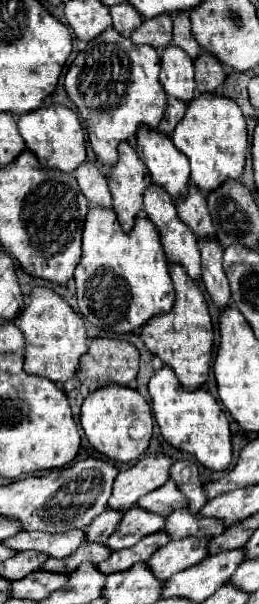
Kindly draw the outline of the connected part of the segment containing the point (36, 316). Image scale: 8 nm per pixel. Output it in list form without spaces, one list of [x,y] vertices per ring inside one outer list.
[[[35,287],[31,303],[21,311],[19,329],[25,335],[25,371],[47,377],[55,383],[65,383],[77,371],[81,355],[87,353],[87,331],[83,319],[73,307],[49,287]]]

